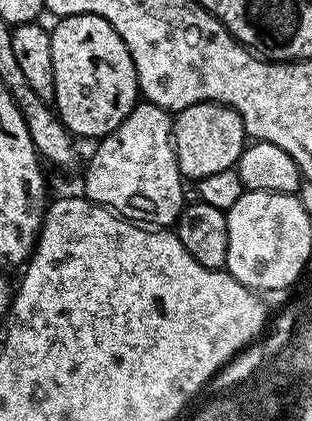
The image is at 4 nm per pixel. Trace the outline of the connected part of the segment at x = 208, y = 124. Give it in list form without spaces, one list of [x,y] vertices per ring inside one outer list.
[[[201,102],[174,113],[171,133],[179,173],[192,182],[209,178],[209,174],[221,174],[221,170],[235,168],[249,140],[241,114],[229,106],[213,102]]]

